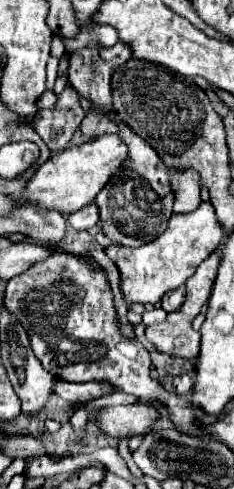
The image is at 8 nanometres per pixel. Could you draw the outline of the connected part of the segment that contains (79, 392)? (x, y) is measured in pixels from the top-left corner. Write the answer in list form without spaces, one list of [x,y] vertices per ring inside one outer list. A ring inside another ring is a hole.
[[[58,379],[54,385],[56,395],[64,399],[69,405],[76,402],[86,403],[92,399],[100,399],[106,395],[116,393],[114,385],[110,381],[86,381],[86,383],[68,383]]]

